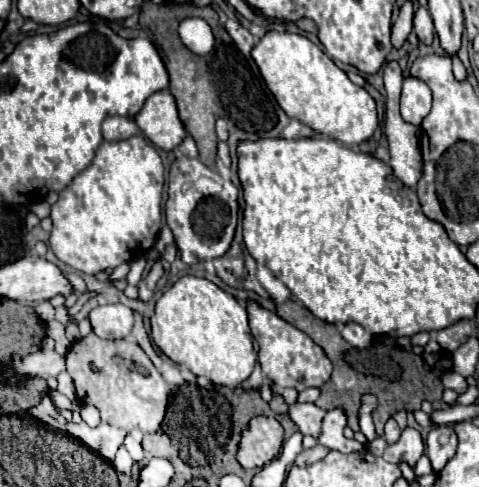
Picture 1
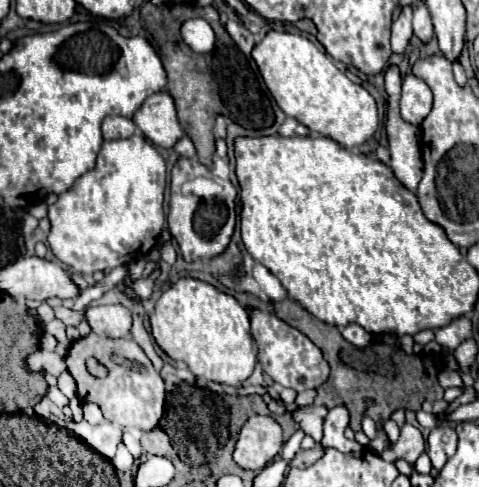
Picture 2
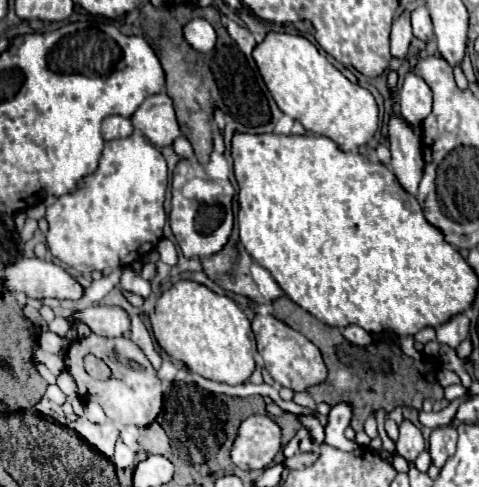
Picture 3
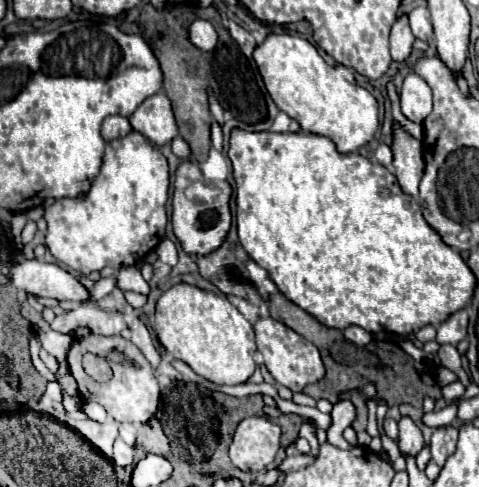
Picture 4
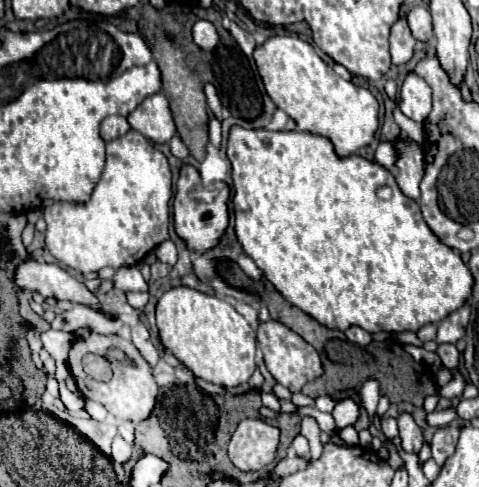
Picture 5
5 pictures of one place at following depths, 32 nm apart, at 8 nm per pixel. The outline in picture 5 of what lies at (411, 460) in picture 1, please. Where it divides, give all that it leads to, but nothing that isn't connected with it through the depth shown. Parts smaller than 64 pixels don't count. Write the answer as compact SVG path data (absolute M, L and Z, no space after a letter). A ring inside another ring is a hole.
M400 414L398 418L398 428L400 428L400 440L402 440L402 450L404 452L420 452L424 438L422 430L416 426L414 418L410 414Z

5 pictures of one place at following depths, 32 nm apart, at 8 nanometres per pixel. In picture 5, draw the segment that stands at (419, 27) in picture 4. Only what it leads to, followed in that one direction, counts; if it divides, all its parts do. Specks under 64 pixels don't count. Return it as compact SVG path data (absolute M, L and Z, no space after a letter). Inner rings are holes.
M426 6L412 8L406 18L408 18L410 30L416 40L422 40L422 42L432 40L432 18L430 18L430 12Z

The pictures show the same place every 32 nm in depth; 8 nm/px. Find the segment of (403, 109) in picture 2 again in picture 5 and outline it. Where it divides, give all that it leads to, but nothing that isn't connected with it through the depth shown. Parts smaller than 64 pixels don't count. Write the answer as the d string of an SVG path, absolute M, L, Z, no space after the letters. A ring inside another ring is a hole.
M414 72L406 76L400 88L400 110L414 122L424 122L432 110L432 90Z

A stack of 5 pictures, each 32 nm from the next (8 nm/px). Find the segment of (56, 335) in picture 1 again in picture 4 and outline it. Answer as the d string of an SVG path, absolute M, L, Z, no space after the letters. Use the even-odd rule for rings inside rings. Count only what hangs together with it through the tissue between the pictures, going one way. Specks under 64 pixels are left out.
M96 304L76 306L68 314L56 316L50 324L52 330L62 334L68 334L78 326L88 326L94 334L100 334L100 336L118 336L124 328L128 328L120 312L110 312Z

